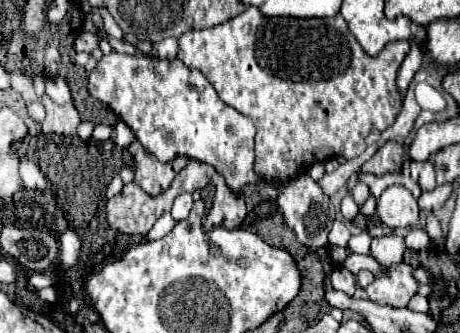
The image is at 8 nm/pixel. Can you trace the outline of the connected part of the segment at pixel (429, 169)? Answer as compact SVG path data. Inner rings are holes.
M422 162L422 164L412 164L410 174L413 180L417 181L422 188L422 192L430 192L436 188L436 178L434 178L434 164L432 162Z

